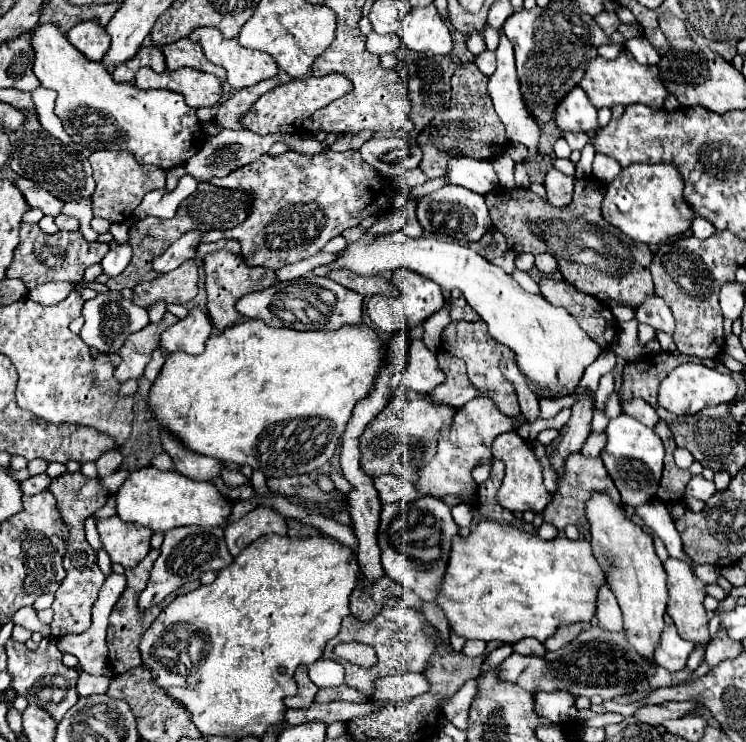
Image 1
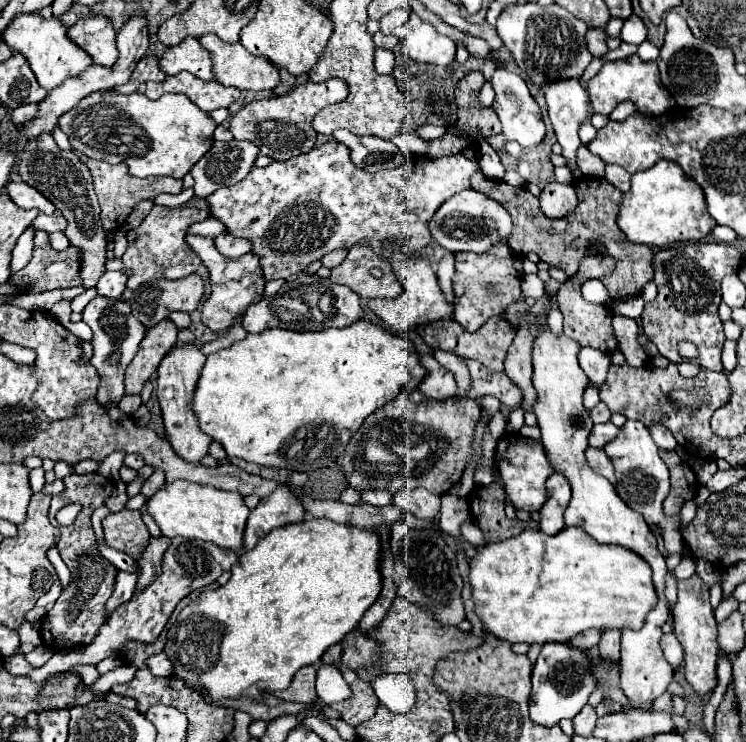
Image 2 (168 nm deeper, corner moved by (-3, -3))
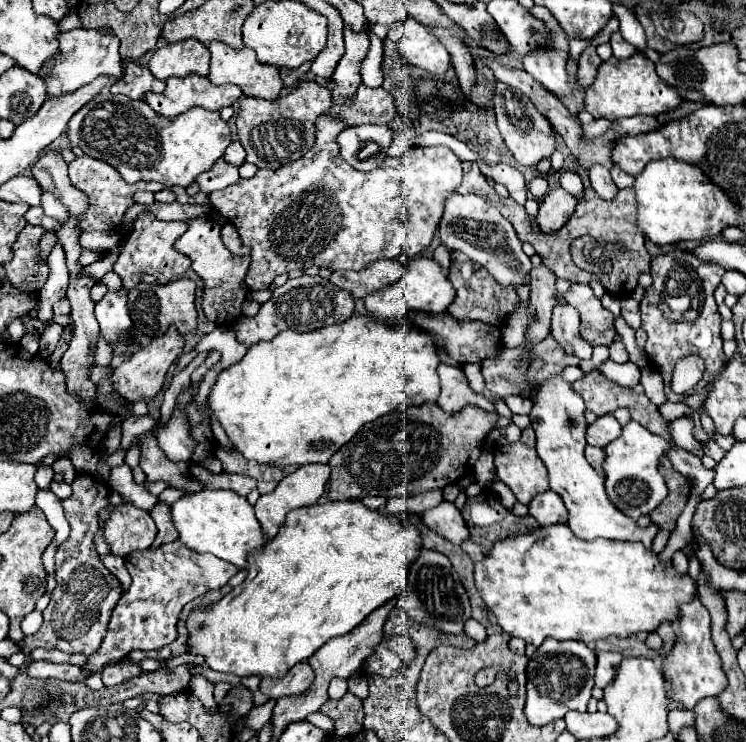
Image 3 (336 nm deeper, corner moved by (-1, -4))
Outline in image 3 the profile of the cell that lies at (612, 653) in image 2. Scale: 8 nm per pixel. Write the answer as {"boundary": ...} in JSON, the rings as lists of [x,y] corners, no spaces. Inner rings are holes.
{"boundary":[[[599,651],[597,653],[597,671],[595,671],[595,685],[605,689],[607,683],[611,683],[613,675],[615,675],[615,667],[619,665],[619,659],[623,659],[623,655],[619,655],[617,651]]]}

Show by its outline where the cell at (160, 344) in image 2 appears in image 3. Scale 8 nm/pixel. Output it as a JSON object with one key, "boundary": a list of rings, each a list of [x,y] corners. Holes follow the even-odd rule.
{"boundary":[[[175,327],[167,329],[161,337],[151,339],[147,345],[141,347],[139,353],[135,353],[131,359],[127,359],[127,363],[121,363],[115,371],[113,371],[113,387],[131,403],[139,401],[141,397],[155,397],[165,381],[165,373],[171,367],[171,363],[181,355],[183,351],[183,337],[179,335],[179,331],[175,331]]]}

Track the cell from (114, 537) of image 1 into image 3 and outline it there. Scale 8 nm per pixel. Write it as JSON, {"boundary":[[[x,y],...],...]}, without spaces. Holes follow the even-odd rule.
{"boundary":[[[121,503],[105,521],[103,535],[113,555],[127,557],[133,551],[149,549],[157,535],[157,527],[147,511],[131,503]]]}

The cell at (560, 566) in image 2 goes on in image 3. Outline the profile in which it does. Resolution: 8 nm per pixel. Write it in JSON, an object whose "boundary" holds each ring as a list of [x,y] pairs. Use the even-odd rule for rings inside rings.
{"boundary":[[[567,523],[537,529],[527,535],[513,535],[495,543],[489,555],[475,563],[475,585],[487,609],[495,615],[497,625],[511,637],[521,637],[535,647],[545,637],[591,643],[609,635],[629,637],[641,631],[657,631],[663,621],[673,623],[679,617],[679,605],[687,603],[695,593],[695,583],[689,575],[679,575],[673,567],[663,567],[655,553],[645,551],[643,543],[583,541],[573,535]]]}

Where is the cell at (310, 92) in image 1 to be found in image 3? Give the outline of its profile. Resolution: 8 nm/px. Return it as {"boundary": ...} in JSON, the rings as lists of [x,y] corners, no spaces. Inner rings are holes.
{"boundary":[[[303,81],[275,101],[255,97],[243,99],[237,113],[237,137],[247,151],[245,161],[255,163],[259,169],[279,169],[289,161],[297,161],[313,147],[315,119],[331,105],[331,89],[317,81]]]}

